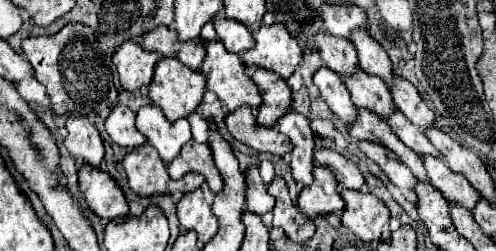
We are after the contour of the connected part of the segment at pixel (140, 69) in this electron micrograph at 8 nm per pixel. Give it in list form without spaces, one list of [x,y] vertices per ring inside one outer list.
[[[132,41],[122,43],[112,55],[112,63],[118,69],[120,83],[128,91],[138,91],[140,87],[152,83],[156,61],[156,53],[146,53],[138,43]]]

